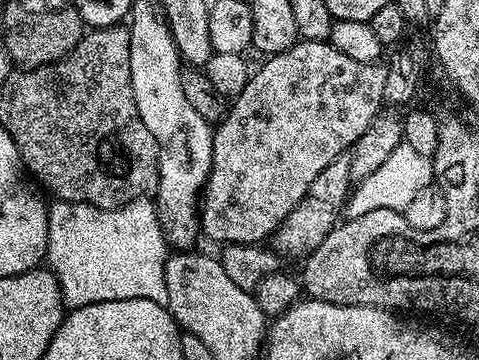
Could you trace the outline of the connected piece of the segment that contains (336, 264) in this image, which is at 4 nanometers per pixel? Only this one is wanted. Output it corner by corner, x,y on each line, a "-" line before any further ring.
372,210
340,222
303,264
300,284
307,297
329,304
410,310
410,226
396,210

